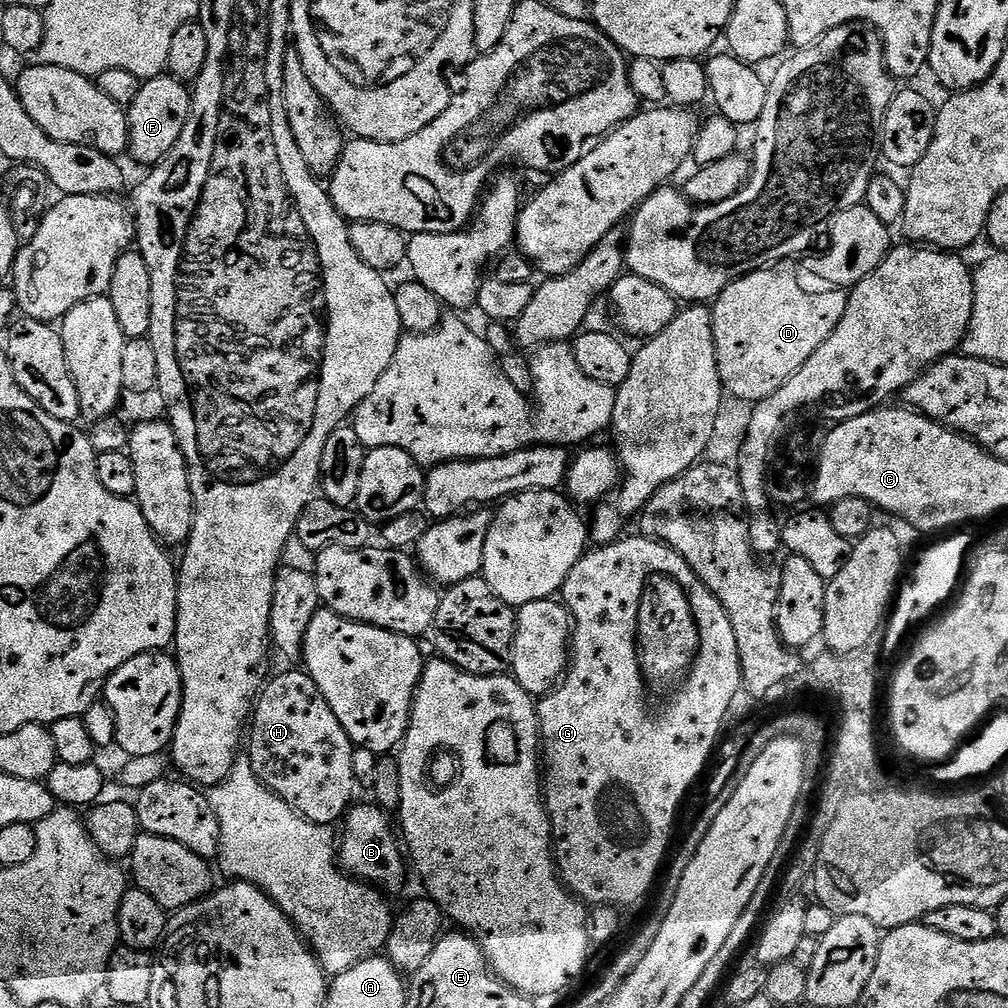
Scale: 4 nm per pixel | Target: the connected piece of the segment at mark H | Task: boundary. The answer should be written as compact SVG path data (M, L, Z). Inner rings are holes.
M303 670L284 672L261 687L254 711L250 717L250 735L246 740L246 759L252 764L254 774L278 798L285 800L300 816L315 824L336 823L353 807L352 795L358 792L354 776L354 745L346 734L342 722L334 718L330 702L322 698L315 682Z

